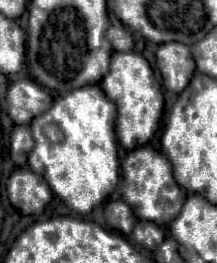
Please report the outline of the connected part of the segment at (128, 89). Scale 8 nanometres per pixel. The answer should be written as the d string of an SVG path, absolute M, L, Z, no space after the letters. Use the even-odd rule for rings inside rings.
M114 52L110 60L110 72L102 78L100 86L106 92L106 96L116 104L118 116L116 116L116 138L122 148L134 150L144 146L152 134L156 132L162 108L164 108L164 96L158 88L154 88L154 72L148 64L148 60L142 54L136 52Z

